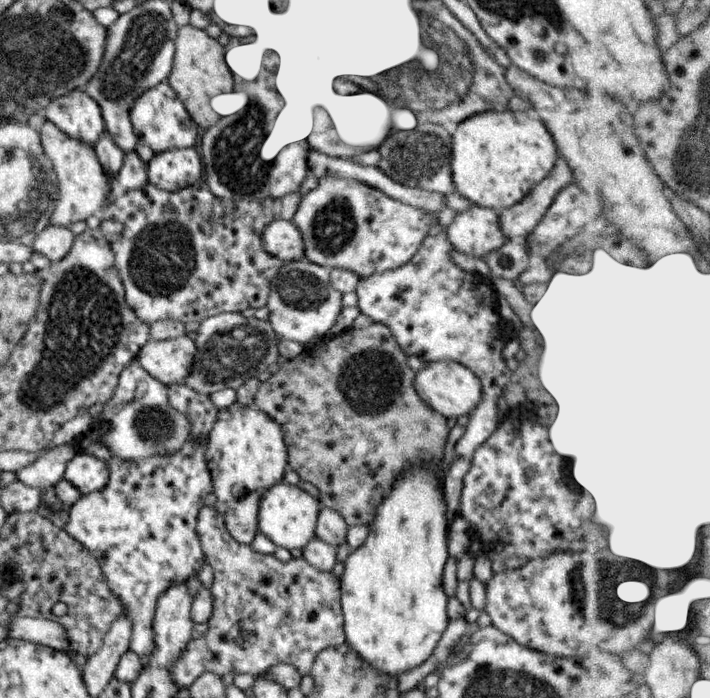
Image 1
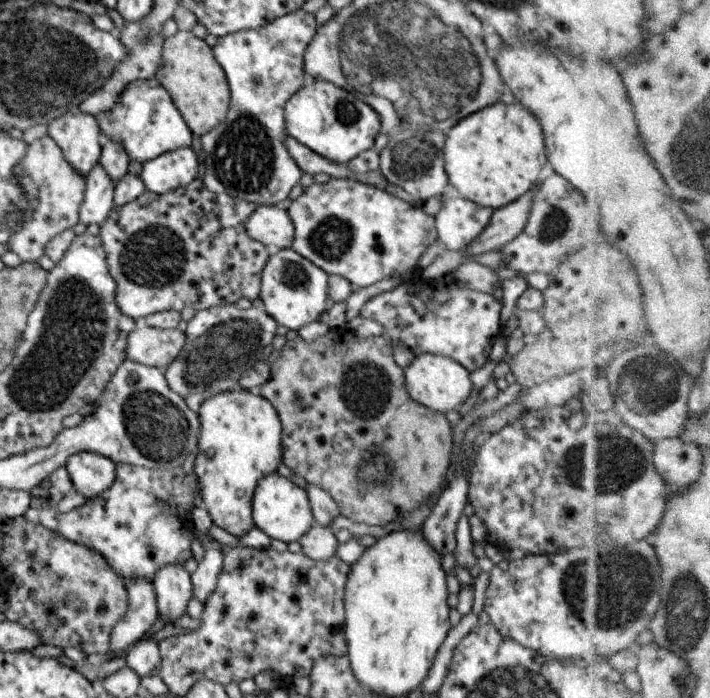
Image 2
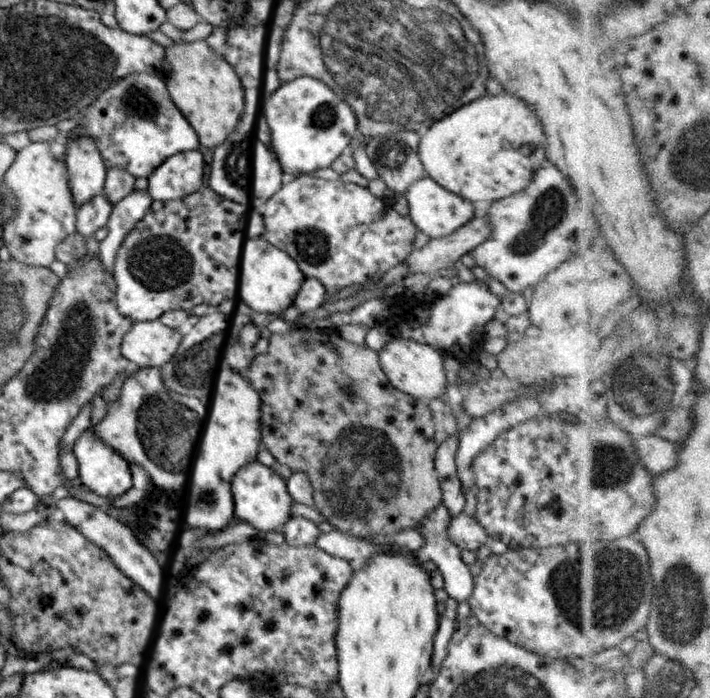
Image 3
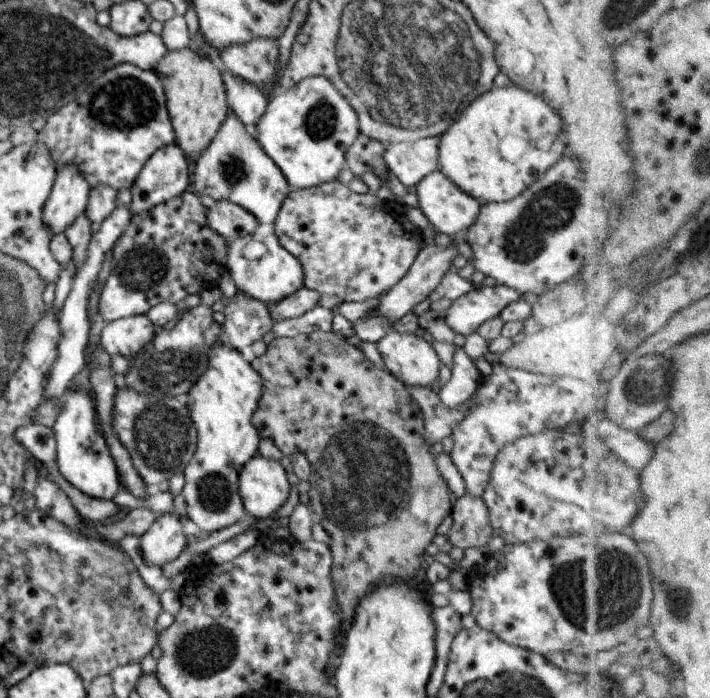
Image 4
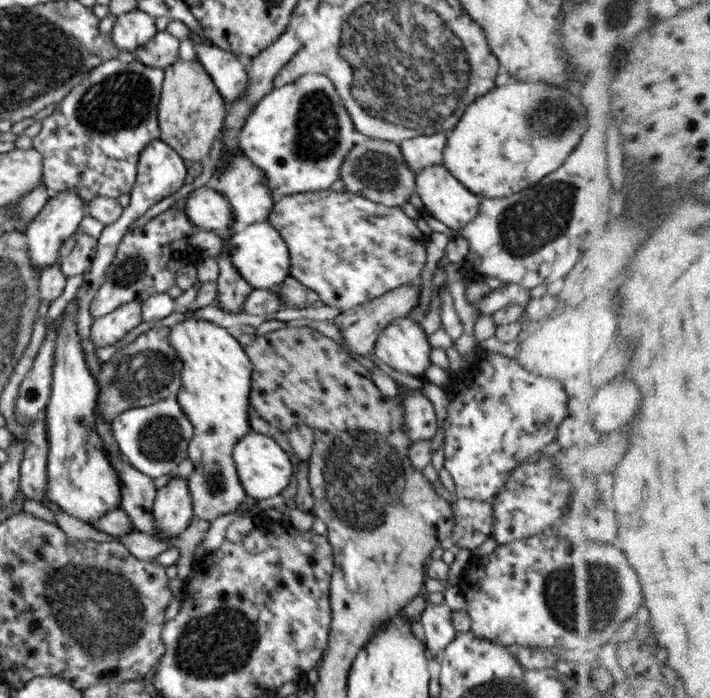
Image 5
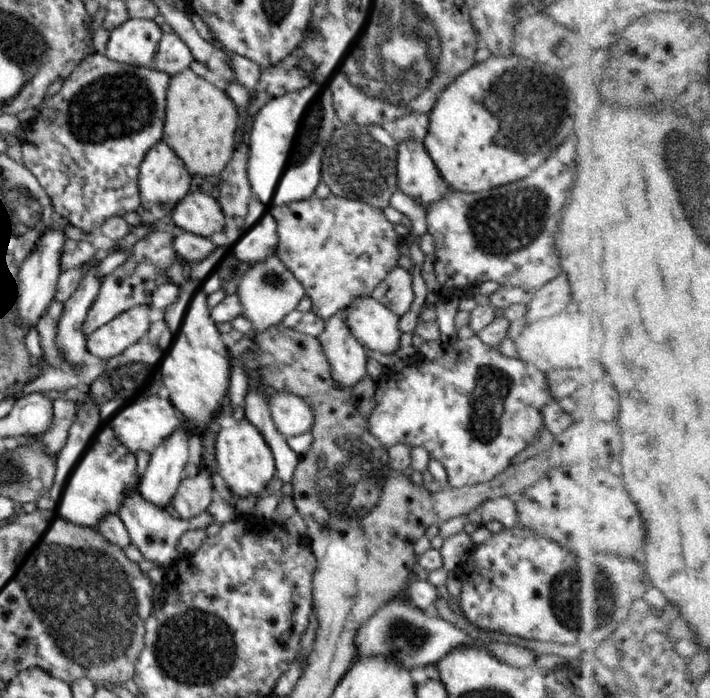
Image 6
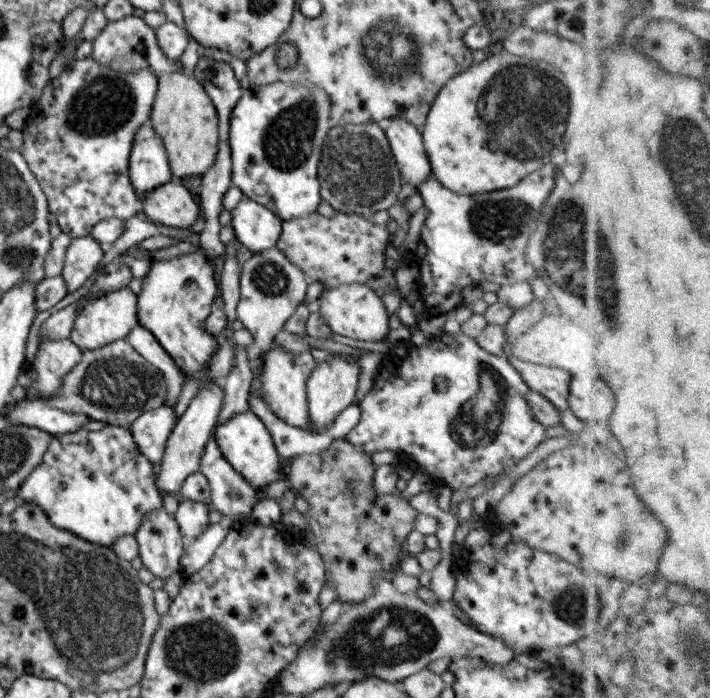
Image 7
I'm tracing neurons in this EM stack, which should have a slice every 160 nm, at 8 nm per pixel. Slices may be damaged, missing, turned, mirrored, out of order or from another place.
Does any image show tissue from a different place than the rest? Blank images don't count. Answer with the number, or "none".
none

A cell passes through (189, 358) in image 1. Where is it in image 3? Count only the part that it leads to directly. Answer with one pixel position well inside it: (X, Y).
(151, 344)

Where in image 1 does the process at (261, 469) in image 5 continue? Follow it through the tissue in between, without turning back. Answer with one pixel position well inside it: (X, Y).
(287, 516)

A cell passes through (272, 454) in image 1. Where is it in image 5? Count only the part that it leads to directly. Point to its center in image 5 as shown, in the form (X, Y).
(217, 373)

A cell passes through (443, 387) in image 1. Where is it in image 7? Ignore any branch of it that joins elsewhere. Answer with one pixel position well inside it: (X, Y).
(358, 312)

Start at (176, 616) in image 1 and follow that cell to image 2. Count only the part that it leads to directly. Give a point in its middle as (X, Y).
(173, 585)

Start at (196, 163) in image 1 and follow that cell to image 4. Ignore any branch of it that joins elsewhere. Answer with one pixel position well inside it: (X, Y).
(164, 177)

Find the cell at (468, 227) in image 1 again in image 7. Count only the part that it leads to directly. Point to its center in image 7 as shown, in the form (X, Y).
(406, 142)

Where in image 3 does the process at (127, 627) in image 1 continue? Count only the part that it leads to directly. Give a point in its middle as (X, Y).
(117, 539)

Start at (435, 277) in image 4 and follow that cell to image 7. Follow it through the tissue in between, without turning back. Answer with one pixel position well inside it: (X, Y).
(333, 385)

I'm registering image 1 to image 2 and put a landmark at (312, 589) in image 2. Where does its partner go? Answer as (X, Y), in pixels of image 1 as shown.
(308, 591)

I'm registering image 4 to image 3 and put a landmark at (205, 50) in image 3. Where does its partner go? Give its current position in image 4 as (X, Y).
(193, 48)

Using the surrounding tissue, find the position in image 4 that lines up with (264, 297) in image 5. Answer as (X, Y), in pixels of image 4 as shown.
(268, 302)

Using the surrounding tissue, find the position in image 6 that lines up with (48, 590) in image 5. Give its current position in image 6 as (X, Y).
(41, 578)

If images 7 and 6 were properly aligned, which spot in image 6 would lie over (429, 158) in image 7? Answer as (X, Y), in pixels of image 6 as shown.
(421, 154)

